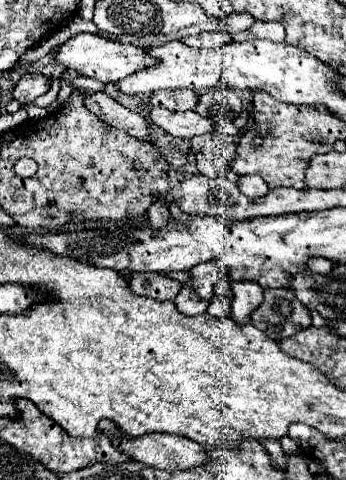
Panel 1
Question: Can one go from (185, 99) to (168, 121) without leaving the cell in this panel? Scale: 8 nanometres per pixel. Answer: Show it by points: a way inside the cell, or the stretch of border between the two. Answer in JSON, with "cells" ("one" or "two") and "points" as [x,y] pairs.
{"cells":"two","points":[[144,103],[148,103],[157,107],[160,106],[160,108],[167,108],[171,111],[186,111],[196,109]]}

